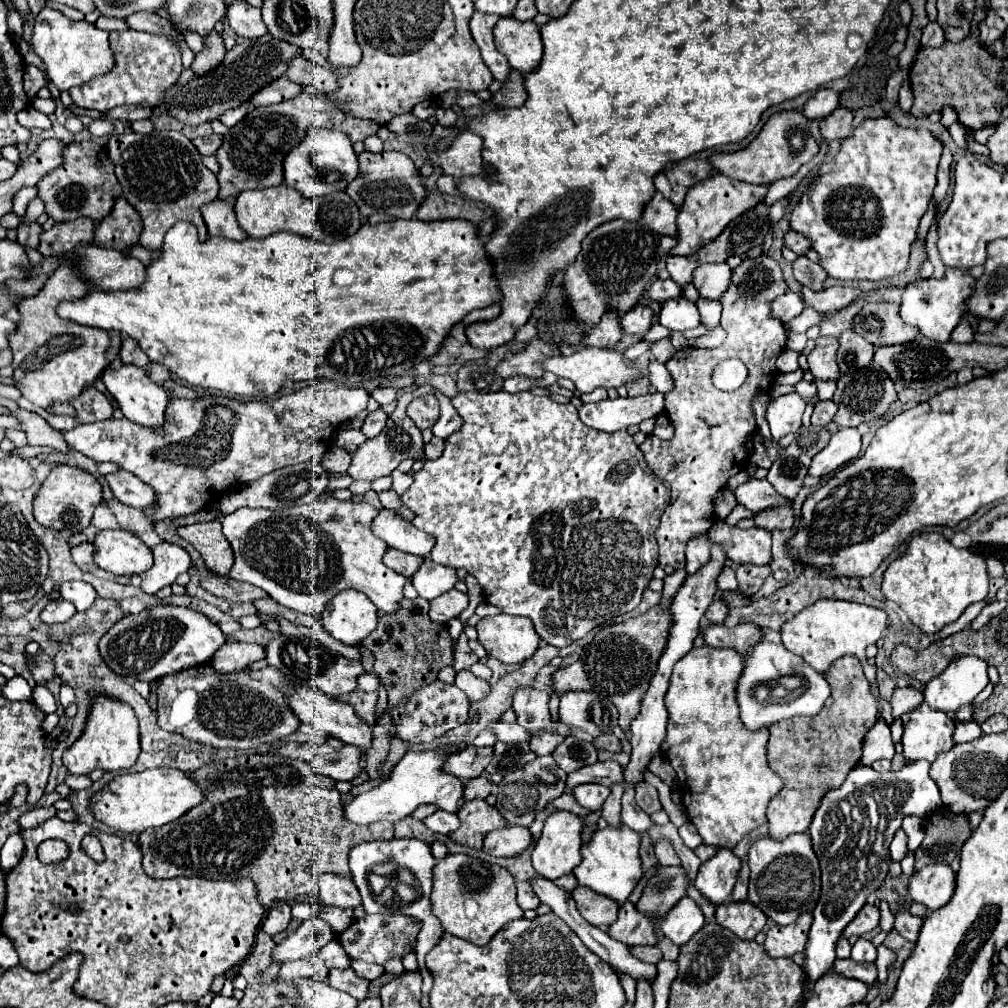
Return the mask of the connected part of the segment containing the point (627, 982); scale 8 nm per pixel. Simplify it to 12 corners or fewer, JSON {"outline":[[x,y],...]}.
{"outline":[[620,975],[628,1003],[636,999],[636,981],[628,975]]}

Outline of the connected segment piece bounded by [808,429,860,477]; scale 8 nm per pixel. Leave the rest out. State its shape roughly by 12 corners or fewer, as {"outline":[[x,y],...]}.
{"outline":[[840,429],[812,459],[810,477],[824,477],[856,459],[858,429]]}

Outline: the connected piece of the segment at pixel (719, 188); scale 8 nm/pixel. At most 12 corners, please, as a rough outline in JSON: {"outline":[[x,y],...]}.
{"outline":[[724,175],[700,181],[678,213],[670,255],[696,253],[766,187]]}

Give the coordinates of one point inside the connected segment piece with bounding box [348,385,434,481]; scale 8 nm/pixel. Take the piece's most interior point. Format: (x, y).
(379, 456)

